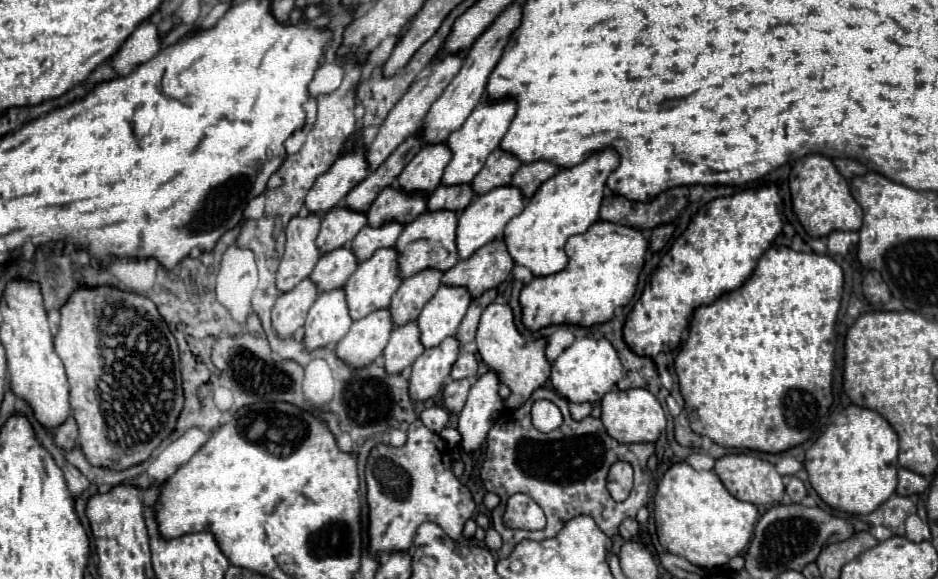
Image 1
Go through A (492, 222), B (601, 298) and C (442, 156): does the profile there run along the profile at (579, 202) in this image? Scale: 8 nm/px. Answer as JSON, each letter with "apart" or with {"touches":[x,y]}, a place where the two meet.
{"A":{"touches":[513,217]},"B":{"touches":[565,251]},"C":"apart"}

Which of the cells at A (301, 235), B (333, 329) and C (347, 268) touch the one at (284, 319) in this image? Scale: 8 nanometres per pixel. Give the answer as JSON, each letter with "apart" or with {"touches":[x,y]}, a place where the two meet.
{"A":{"touches":[294,285]},"B":{"touches":[308,310]},"C":{"touches":[315,283]}}

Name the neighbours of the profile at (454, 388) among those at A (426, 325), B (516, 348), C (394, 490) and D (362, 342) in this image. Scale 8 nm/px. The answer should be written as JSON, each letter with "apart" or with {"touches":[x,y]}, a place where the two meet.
{"A":"apart","B":"apart","C":"apart","D":"apart"}

